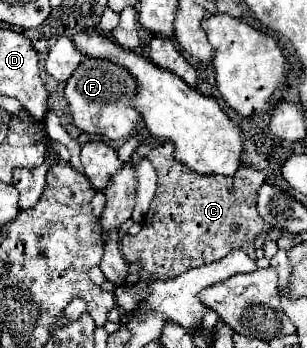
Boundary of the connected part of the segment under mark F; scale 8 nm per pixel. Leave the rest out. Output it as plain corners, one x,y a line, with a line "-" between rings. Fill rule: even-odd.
83,58
79,68
65,84
65,98
71,106
75,126
103,140
129,138
135,132
141,120
141,114
131,104
135,92
137,92
137,82
133,80
133,76
123,66
101,58

